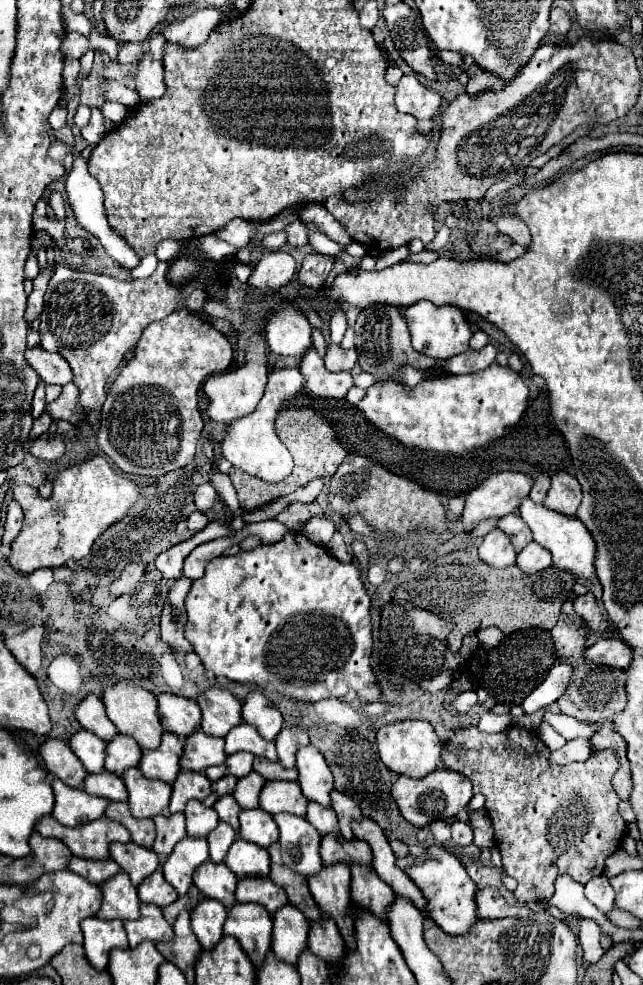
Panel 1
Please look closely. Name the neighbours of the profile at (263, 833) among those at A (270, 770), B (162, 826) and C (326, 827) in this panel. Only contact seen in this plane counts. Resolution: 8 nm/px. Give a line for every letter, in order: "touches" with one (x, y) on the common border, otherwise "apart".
A: apart
B: apart
C: apart

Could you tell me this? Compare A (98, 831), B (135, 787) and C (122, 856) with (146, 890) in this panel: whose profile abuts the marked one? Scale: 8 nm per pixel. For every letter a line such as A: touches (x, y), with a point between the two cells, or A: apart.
A: apart
B: apart
C: touches (147, 877)

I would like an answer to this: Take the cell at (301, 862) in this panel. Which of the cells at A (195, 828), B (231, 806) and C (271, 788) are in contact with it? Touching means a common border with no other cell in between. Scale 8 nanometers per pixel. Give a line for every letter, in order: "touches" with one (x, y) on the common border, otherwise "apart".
A: apart
B: apart
C: touches (290, 813)

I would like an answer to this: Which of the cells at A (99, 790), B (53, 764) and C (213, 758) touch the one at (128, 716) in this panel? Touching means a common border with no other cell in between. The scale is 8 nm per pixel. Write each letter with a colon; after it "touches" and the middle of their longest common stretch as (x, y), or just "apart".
A: apart
B: apart
C: apart

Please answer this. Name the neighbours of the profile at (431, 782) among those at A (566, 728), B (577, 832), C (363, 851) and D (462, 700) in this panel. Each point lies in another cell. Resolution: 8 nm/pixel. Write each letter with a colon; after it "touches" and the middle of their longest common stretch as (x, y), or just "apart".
A: apart
B: touches (463, 776)
C: apart
D: apart

